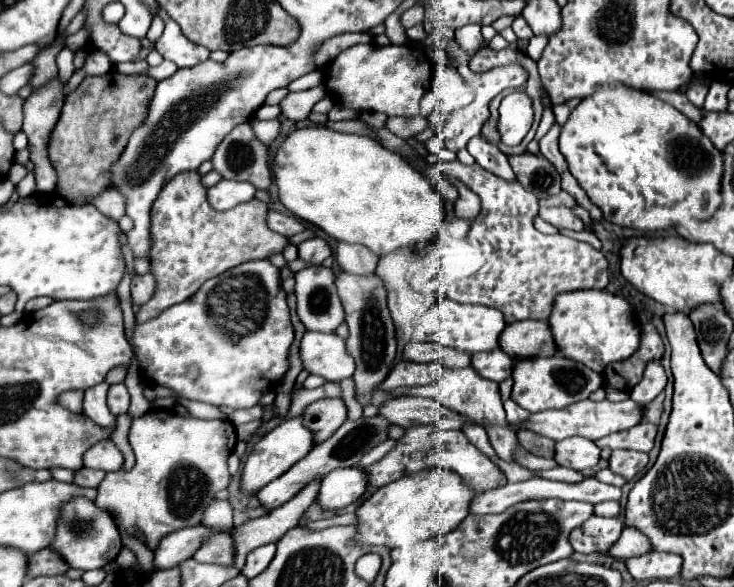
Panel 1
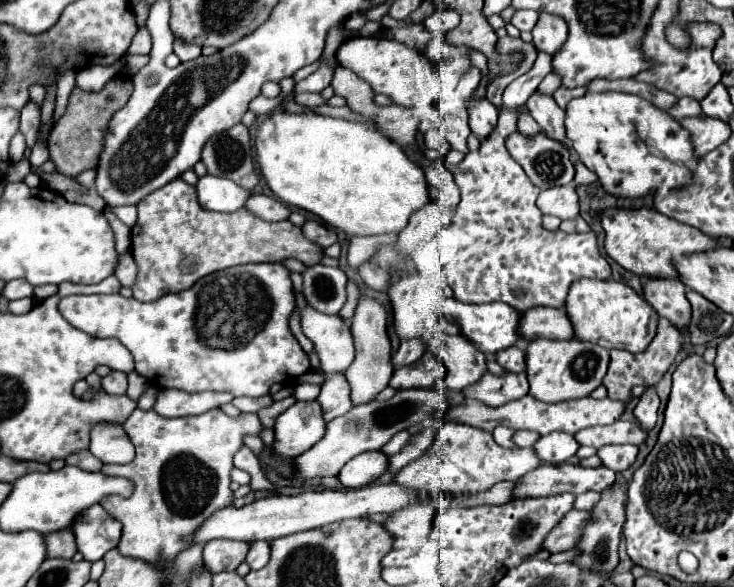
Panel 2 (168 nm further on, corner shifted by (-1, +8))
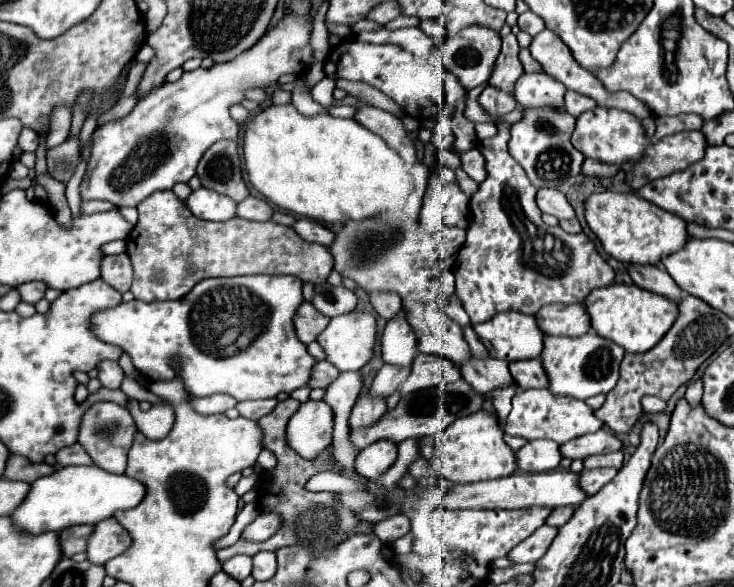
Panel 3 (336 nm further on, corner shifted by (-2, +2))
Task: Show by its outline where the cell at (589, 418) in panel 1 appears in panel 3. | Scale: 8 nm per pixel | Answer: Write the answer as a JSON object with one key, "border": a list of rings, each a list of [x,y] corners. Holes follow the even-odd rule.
{"border":[[[519,390],[505,420],[505,432],[511,436],[521,436],[525,440],[547,438],[557,444],[569,442],[589,432],[597,432],[599,428],[603,428],[603,424],[599,422],[599,418],[595,418],[595,412],[585,402],[571,396],[555,396],[549,390]]]}

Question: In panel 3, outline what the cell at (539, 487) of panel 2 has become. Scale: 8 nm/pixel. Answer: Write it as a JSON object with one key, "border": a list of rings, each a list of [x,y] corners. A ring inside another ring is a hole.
{"border":[[[599,468],[599,470],[583,470],[579,476],[579,484],[583,486],[583,490],[587,490],[589,496],[597,494],[607,482],[611,482],[611,478],[615,478],[617,470],[615,468]]]}

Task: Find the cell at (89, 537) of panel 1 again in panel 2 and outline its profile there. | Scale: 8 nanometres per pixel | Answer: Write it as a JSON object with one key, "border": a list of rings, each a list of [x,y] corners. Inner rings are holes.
{"border":[[[100,504],[90,506],[84,514],[80,514],[72,526],[76,536],[78,552],[88,562],[100,560],[108,550],[116,548],[120,542],[122,524],[110,516]]]}

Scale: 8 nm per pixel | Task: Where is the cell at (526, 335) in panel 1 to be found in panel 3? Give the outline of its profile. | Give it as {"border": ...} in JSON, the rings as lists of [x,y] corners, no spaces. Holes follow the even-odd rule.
{"border":[[[581,302],[543,306],[535,318],[547,336],[581,336],[591,330],[589,314]]]}

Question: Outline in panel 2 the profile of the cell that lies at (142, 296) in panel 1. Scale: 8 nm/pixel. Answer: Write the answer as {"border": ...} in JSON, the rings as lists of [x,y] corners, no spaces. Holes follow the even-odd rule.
{"border":[[[130,254],[120,256],[118,258],[118,268],[116,268],[114,274],[118,276],[118,280],[120,280],[122,286],[132,288],[136,284],[136,280],[138,280],[138,266],[136,266],[134,258]]]}

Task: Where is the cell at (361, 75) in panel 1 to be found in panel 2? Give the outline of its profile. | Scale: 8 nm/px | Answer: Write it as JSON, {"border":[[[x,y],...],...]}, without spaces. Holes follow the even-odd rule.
{"border":[[[356,36],[356,38],[350,38],[350,40],[340,44],[336,58],[338,58],[338,64],[342,68],[352,70],[358,78],[366,80],[376,94],[390,96],[394,100],[394,104],[398,104],[398,106],[410,106],[412,104],[408,88],[414,84],[416,52],[412,48],[408,48],[406,44],[402,44],[398,40],[376,38],[376,36],[372,36],[372,38]]]}

